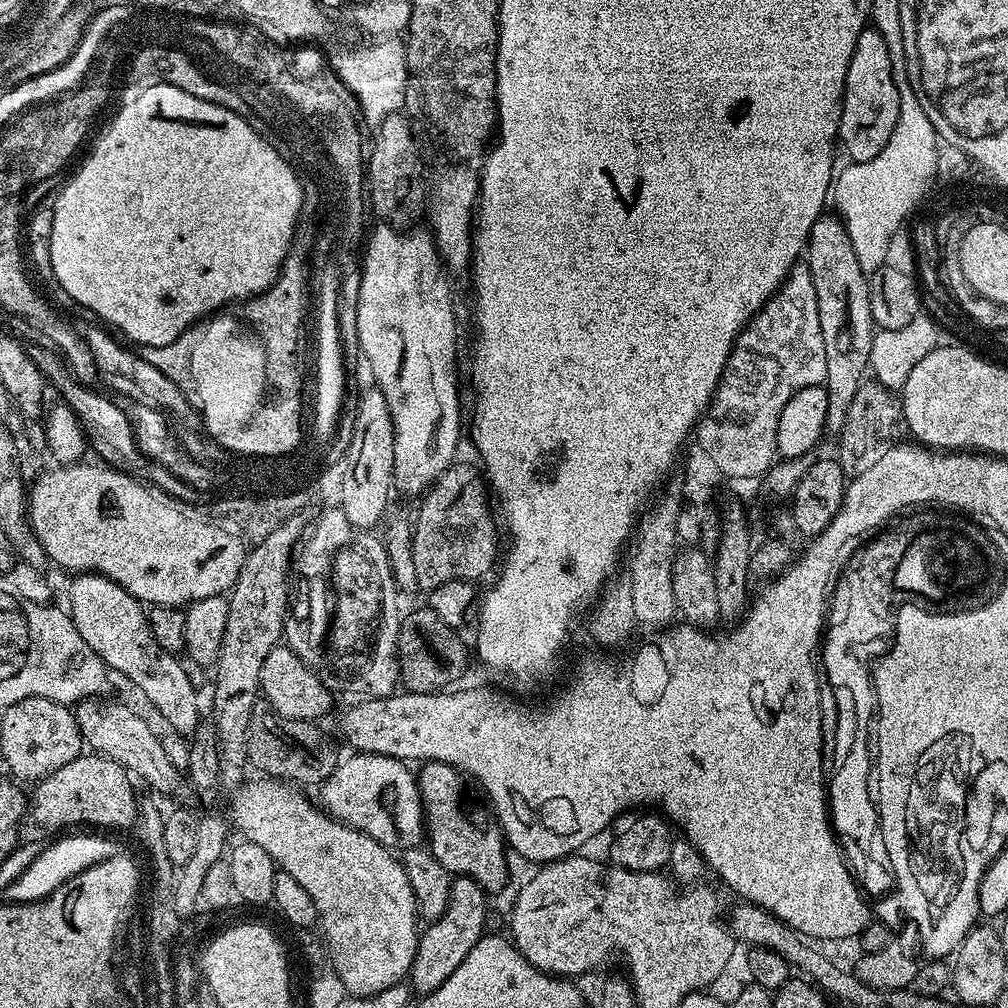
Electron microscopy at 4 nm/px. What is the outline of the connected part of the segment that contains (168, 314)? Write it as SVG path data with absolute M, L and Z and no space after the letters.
M153 90L138 102L138 106L124 108L124 116L109 119L107 125L108 129L97 138L92 153L84 160L84 165L73 174L72 181L61 190L60 197L52 204L52 274L60 277L58 287L66 290L73 302L77 305L80 303L94 315L101 316L105 320L101 321L115 329L121 337L129 336L133 345L166 346L167 343L183 337L184 331L192 323L195 325L219 313L225 306L259 296L276 281L296 234L297 220L300 219L303 206L303 190L295 170L280 157L274 146L266 143L243 118L230 109L216 104L198 106L196 100L182 98L181 92Z

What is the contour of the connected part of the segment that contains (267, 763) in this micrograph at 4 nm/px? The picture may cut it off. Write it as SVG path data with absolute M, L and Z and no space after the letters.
M257 699L250 726L248 727L248 763L253 769L257 768L257 773L274 780L283 780L291 782L296 786L305 786L304 784L313 784L319 786L323 784L324 779L336 769L338 755L336 748L319 732L315 723L306 720L288 720L285 716L280 716L267 700Z

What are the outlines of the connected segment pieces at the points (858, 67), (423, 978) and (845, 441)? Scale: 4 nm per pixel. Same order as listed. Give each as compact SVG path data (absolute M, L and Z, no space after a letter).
M866 26L858 34L854 54L850 58L850 70L846 70L844 101L840 111L839 143L848 151L847 159L866 162L874 158L890 142L894 126L898 122L900 86L895 84L895 74L887 49L886 39L872 26Z
M468 876L455 877L449 883L446 910L439 919L423 929L416 945L414 962L408 975L409 983L412 982L411 991L415 995L423 998L442 986L480 941L486 930L486 899L488 896L484 889Z
M861 383L858 394L854 394L854 402L850 402L844 431L838 437L840 443L838 459L845 477L866 474L870 466L878 466L882 454L886 454L886 450L890 450L898 443L901 439L900 431L905 431L905 428L904 405L901 397L893 389L884 388L878 383Z

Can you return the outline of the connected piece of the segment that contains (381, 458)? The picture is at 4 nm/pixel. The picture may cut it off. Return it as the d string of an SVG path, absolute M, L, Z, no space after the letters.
M369 386L359 393L358 418L355 419L353 438L350 446L355 453L354 471L344 484L345 518L360 529L372 530L376 523L385 519L388 508L388 495L394 492L394 426L386 398L380 389Z

